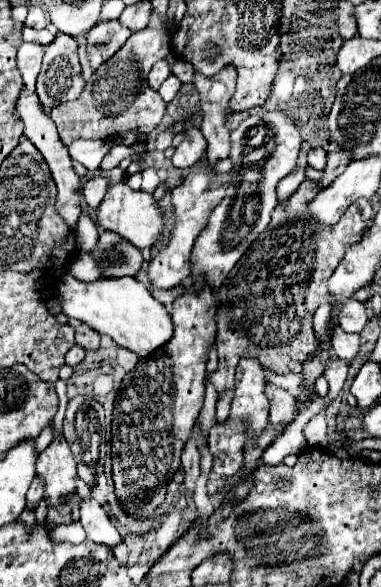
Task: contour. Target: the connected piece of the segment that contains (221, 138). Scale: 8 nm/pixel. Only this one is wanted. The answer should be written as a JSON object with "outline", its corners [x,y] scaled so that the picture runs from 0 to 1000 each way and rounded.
{"outline":[[[588,114],[562,131],[530,131],[514,124],[509,148],[525,158],[535,189],[530,230],[546,240],[546,278],[562,281],[604,264],[604,227],[588,216],[588,199],[598,193],[598,172],[619,152],[619,121],[609,121],[609,114]]]}

